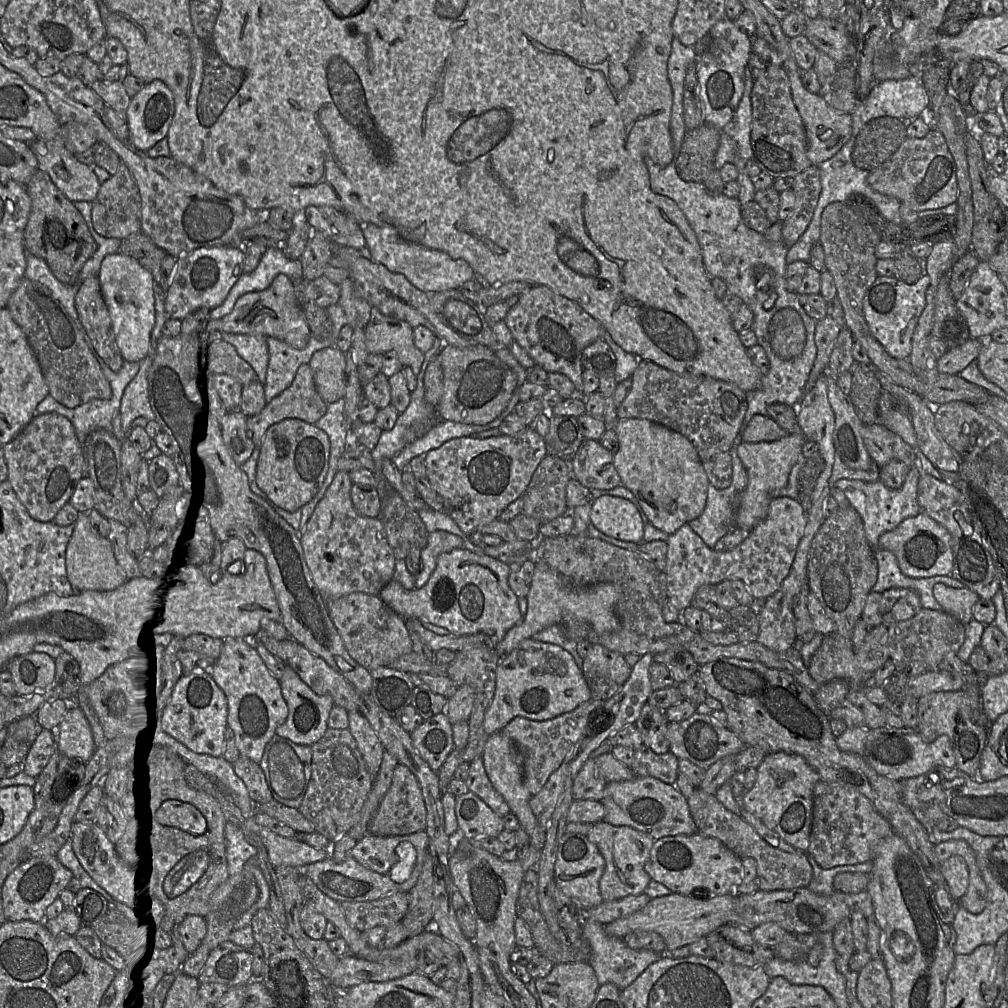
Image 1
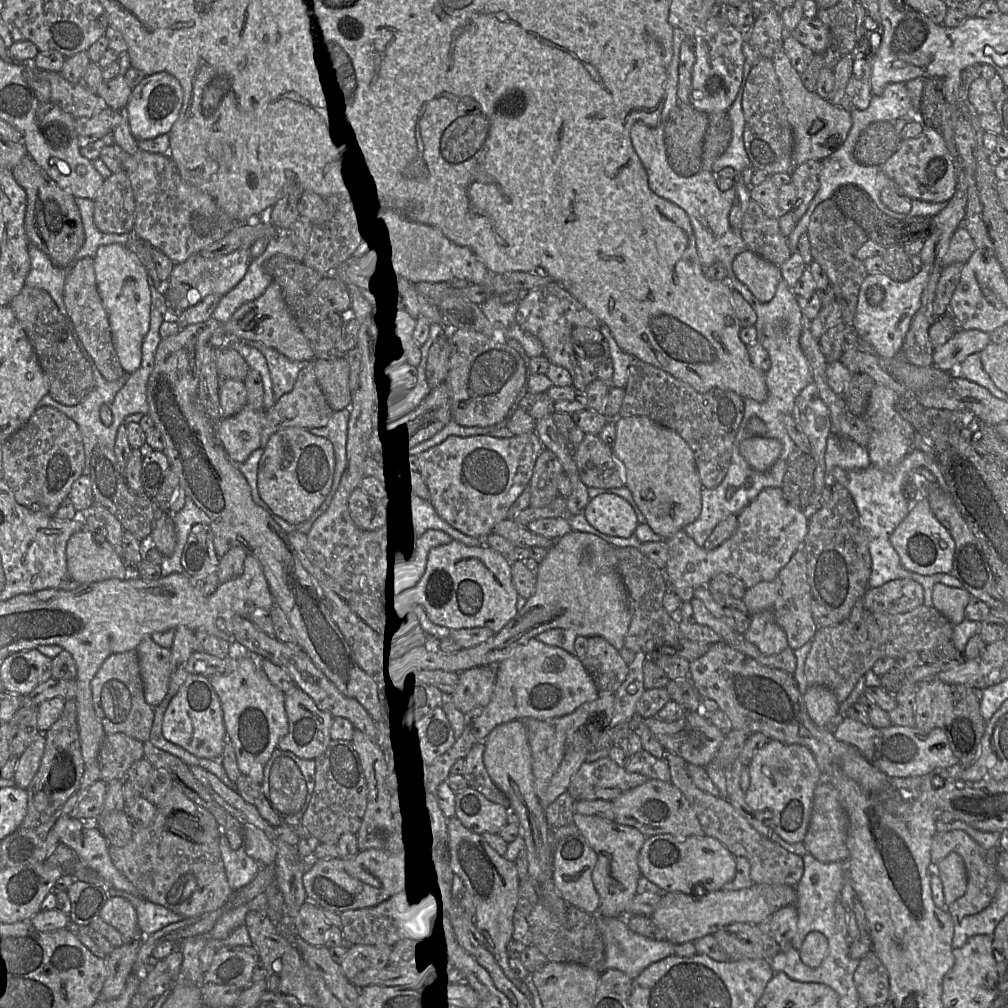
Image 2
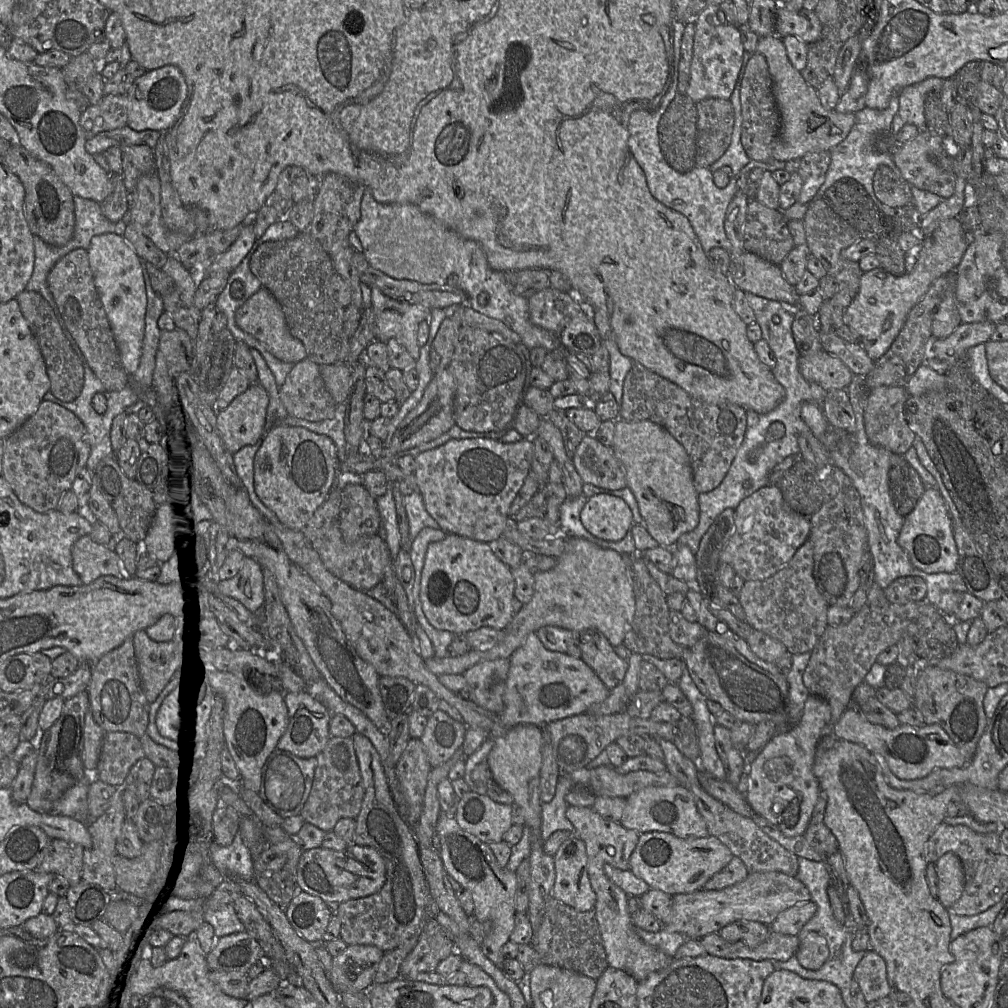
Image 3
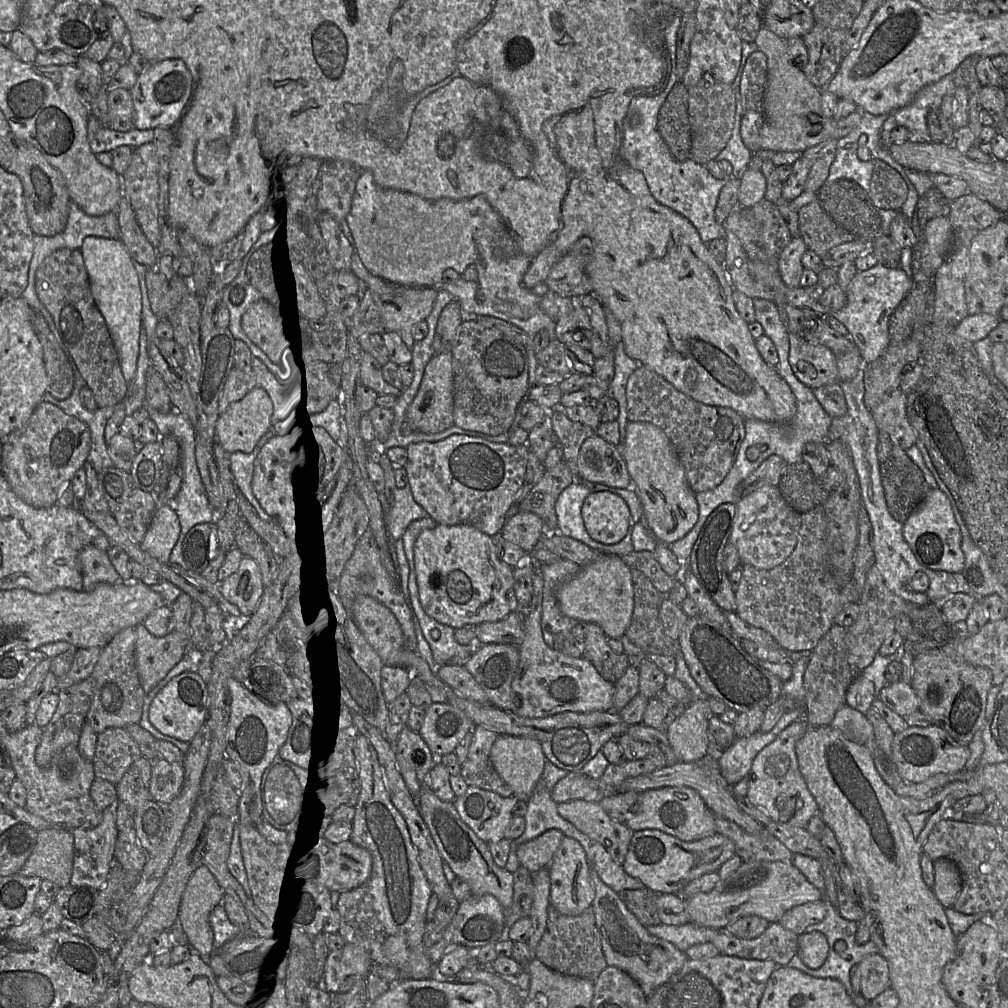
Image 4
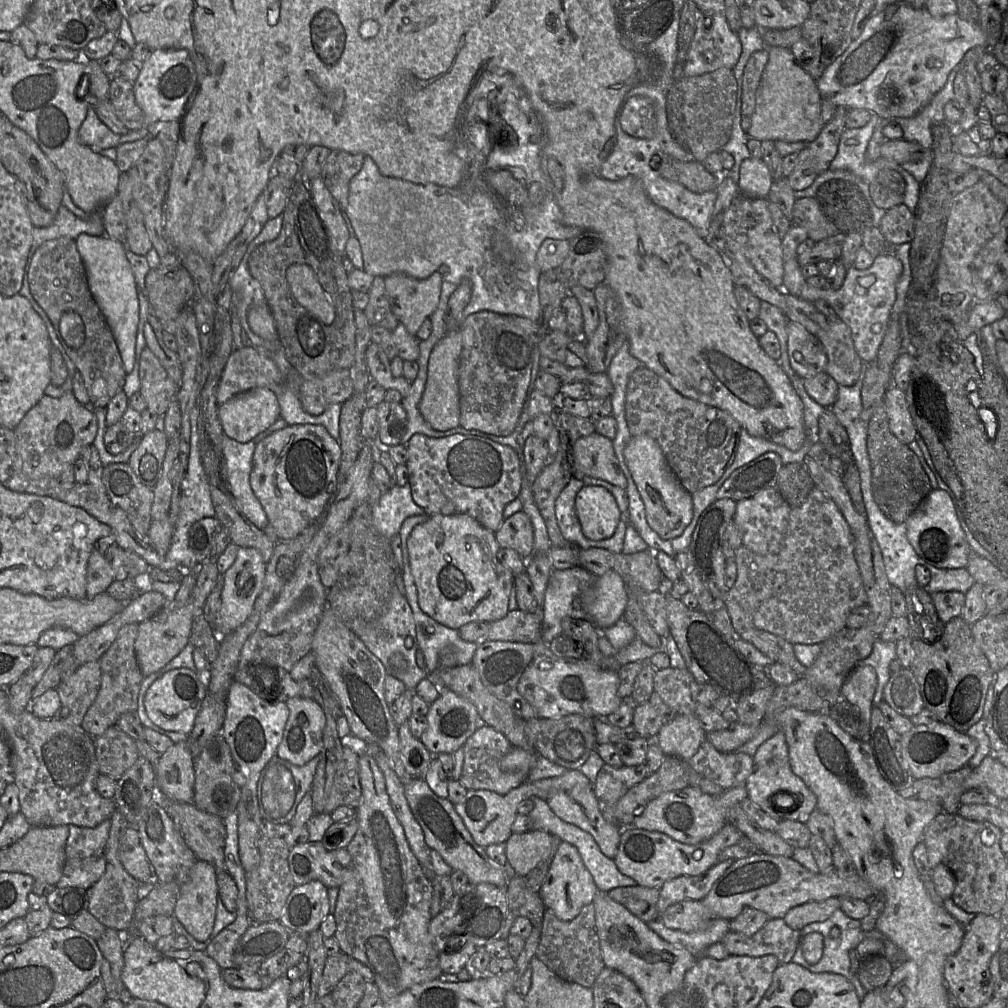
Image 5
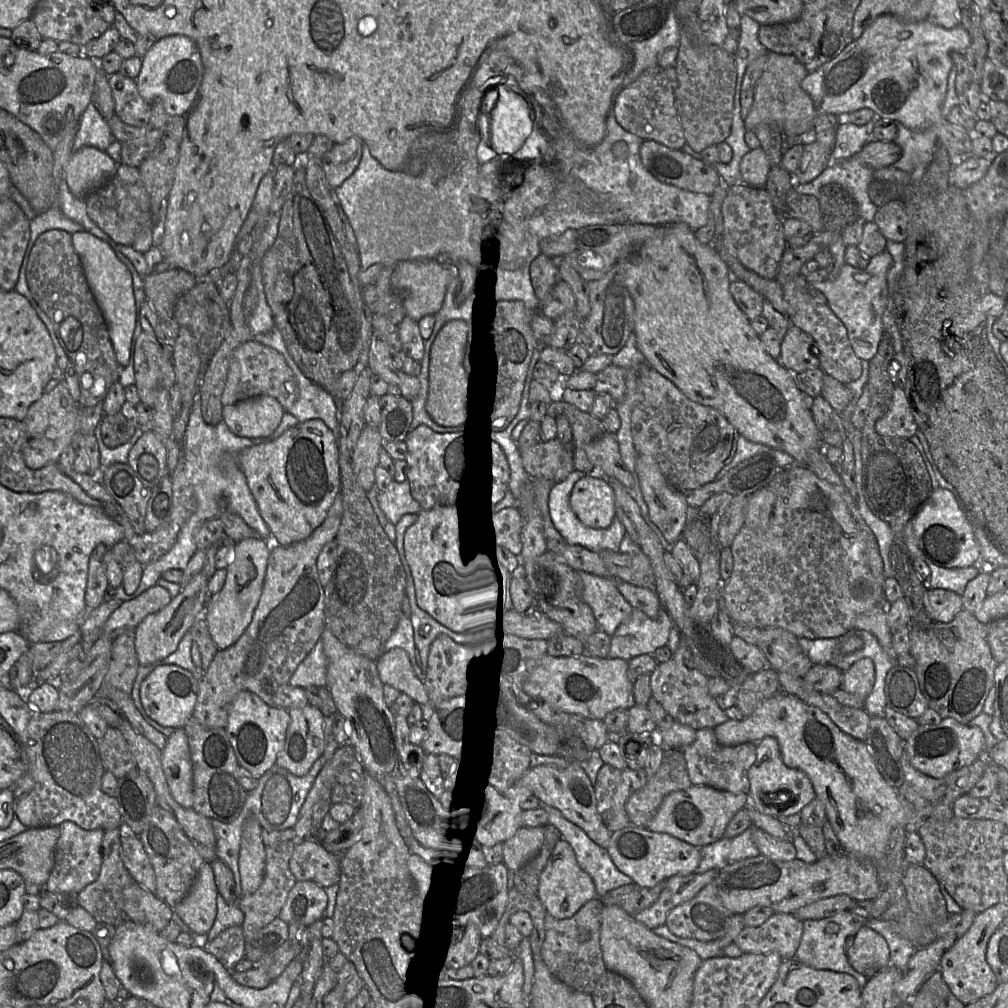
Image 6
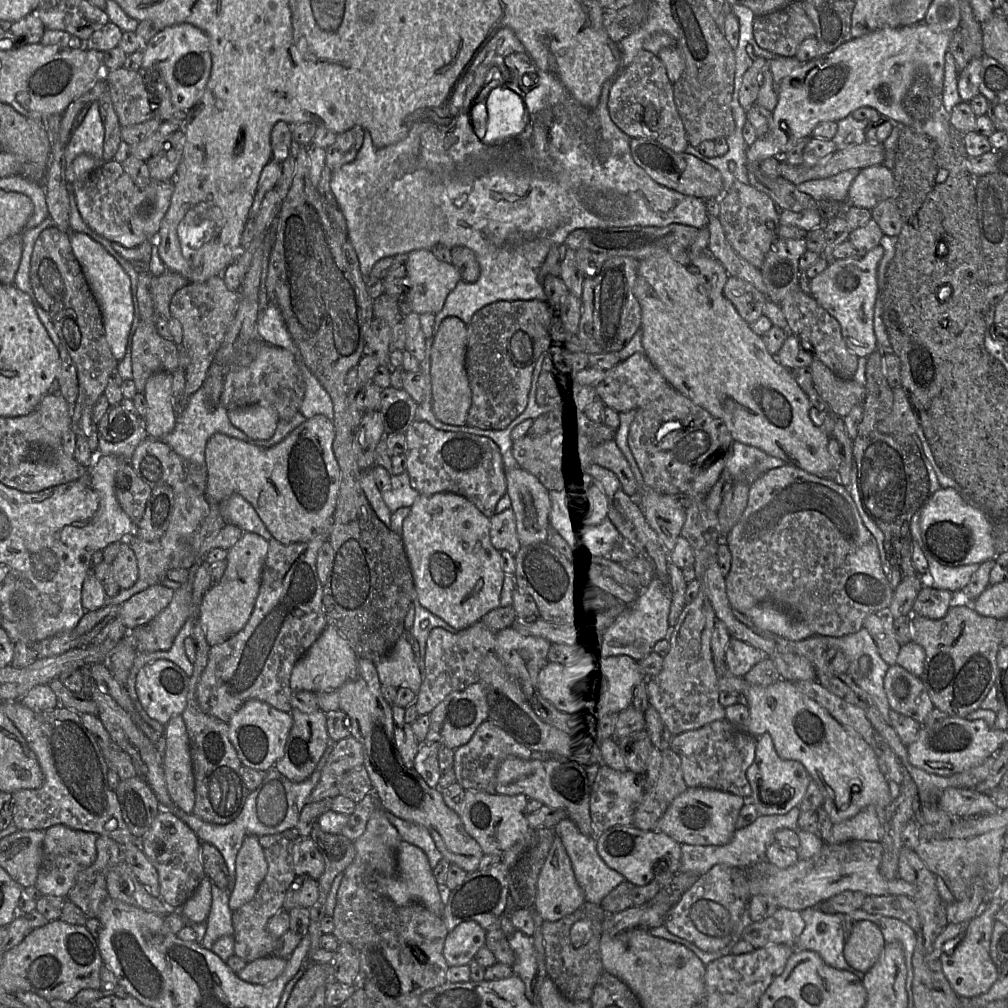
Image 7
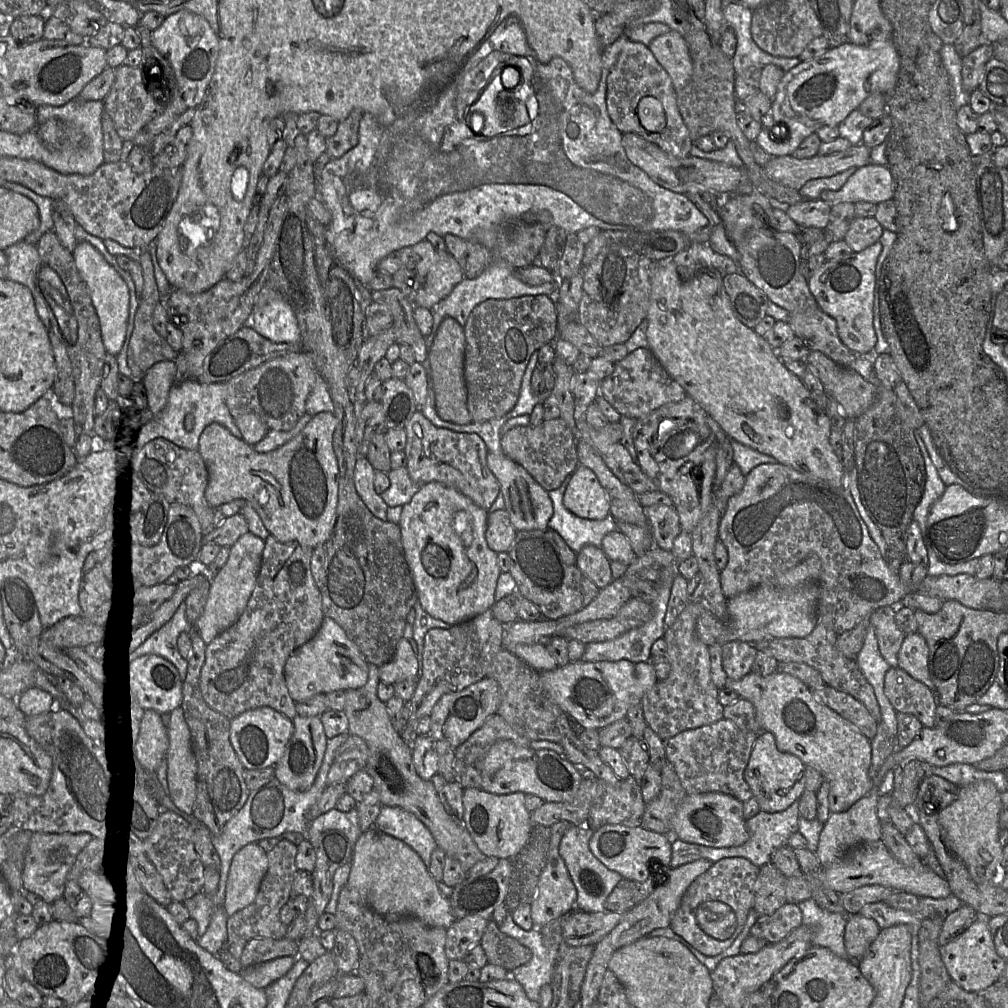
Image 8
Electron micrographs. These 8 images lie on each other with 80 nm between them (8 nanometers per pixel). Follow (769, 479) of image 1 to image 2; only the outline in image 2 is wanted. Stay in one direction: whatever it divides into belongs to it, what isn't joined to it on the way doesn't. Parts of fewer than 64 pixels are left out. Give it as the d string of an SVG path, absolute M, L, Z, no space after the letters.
M750 437L740 444L740 453L755 470L766 472L779 459L782 444L774 438Z

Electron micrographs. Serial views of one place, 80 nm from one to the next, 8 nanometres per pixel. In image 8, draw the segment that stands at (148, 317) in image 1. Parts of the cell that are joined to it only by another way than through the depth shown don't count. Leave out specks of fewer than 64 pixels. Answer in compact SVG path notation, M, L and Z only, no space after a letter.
M87 241L77 242L73 250L76 267L85 281L100 321L102 341L107 353L117 356L127 331L129 317L129 290L126 282L104 256Z

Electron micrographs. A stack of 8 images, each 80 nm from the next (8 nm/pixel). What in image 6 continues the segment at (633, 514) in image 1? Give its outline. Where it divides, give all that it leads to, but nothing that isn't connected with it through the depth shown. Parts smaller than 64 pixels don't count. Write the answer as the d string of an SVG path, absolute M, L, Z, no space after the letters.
M585 475L579 479L569 504L579 520L590 528L608 528L616 517L613 490L602 478Z

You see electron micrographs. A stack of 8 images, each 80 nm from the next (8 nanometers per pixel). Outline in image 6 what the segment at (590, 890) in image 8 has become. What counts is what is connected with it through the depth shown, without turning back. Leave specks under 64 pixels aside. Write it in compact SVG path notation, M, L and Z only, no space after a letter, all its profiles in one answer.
M543 804L539 807L546 811L548 825L554 826L560 832L561 838L571 845L579 866L592 877L598 899L611 890L634 883L629 876L617 869L605 848L593 842L558 809Z

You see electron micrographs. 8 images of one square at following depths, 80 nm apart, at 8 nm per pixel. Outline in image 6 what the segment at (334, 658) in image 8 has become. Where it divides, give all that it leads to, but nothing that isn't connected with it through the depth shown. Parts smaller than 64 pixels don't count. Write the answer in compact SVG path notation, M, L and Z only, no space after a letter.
M319 640L292 674L289 684L295 687L326 686L327 659Z

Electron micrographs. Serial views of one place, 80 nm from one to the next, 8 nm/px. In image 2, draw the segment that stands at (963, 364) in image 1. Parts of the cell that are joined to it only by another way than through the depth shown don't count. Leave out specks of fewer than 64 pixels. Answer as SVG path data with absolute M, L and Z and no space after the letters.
M959 329L947 343L934 350L933 366L955 372L969 355L980 353L990 342L990 333Z

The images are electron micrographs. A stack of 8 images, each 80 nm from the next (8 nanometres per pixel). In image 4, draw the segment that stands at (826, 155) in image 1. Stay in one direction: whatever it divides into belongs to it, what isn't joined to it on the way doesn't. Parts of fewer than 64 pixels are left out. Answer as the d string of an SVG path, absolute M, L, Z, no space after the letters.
M761 27L755 40L758 50L767 57L767 86L764 96L764 124L760 131L761 149L775 152L804 152L828 139L840 140L855 129L863 111L857 110L841 120L826 117L822 112L822 89L814 86L804 72L794 65L786 39Z

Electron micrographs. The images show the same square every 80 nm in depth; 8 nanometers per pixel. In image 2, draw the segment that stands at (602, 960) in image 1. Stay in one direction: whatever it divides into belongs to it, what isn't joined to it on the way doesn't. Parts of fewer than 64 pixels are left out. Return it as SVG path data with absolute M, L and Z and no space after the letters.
M596 914L596 924L605 947L605 969L616 969L630 979L636 979L648 966L675 954L677 945L664 940L653 940L629 929L623 917L603 917Z

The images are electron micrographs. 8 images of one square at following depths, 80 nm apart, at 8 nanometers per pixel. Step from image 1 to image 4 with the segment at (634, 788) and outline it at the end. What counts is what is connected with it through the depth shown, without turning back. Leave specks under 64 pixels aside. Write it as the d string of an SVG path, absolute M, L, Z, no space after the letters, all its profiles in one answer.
M684 786L649 789L639 793L632 808L632 817L625 822L632 831L658 829L680 840L691 842L716 833L715 815L707 807L700 794Z

